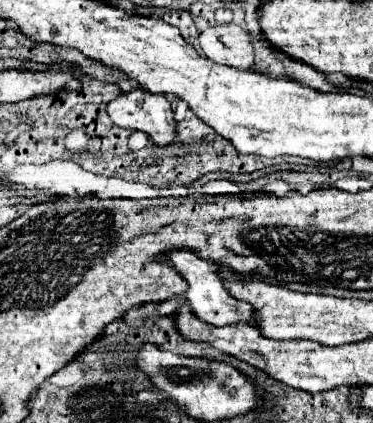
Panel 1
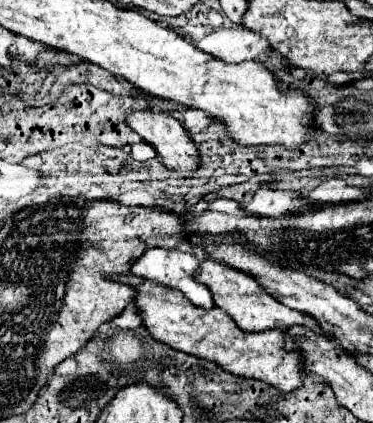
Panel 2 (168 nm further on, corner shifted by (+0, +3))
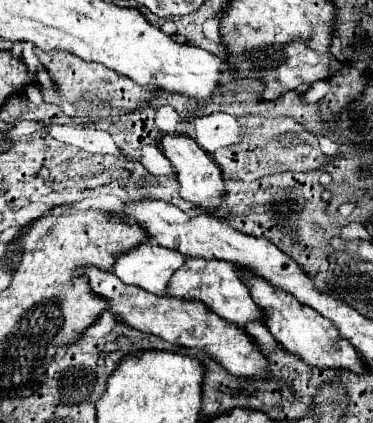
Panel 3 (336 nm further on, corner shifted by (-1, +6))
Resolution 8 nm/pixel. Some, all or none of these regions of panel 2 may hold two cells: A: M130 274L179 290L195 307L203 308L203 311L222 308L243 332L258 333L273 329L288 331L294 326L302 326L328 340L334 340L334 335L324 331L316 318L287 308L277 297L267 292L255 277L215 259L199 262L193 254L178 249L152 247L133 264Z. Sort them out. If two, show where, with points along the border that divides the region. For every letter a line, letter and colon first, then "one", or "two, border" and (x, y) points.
A: two, border (202, 262), (198, 268), (197, 278), (210, 290), (212, 300), (216, 306)

